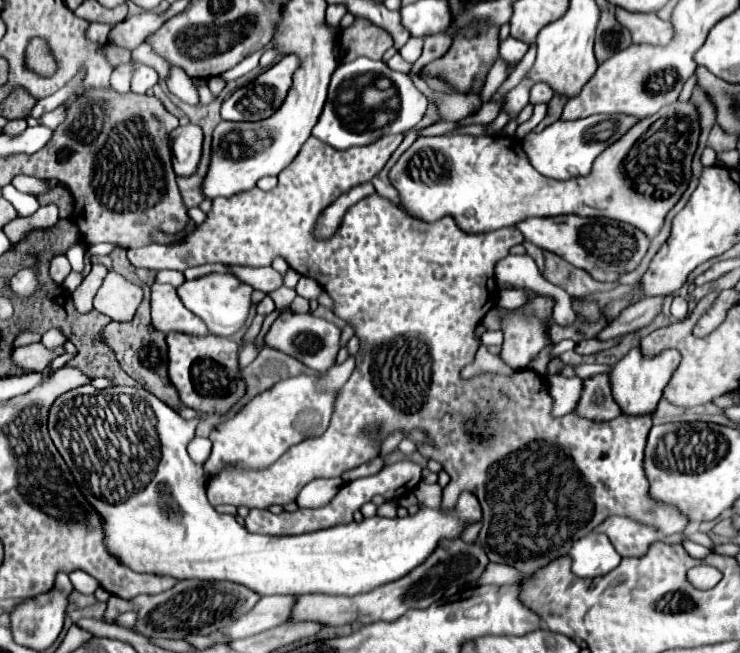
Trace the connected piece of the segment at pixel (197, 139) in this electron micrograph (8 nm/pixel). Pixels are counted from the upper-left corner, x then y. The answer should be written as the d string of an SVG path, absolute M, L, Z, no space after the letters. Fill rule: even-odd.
M197 125L177 127L171 133L171 151L173 151L173 169L181 177L189 177L195 173L199 157L201 157L203 133Z

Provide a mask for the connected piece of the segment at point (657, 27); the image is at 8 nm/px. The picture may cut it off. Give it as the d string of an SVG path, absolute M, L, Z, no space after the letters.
M617 7L615 19L619 19L619 23L631 31L633 43L665 45L671 41L671 23L661 21L655 13L631 13Z

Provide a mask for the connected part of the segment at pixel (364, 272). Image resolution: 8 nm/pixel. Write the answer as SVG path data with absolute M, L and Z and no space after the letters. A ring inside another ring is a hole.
M387 135L363 147L335 151L311 137L301 147L299 155L279 173L279 185L275 189L261 191L253 187L233 197L217 197L213 199L207 219L201 225L195 225L191 235L185 235L181 241L171 245L149 245L127 251L127 257L135 267L155 271L185 271L187 267L205 263L267 267L275 257L281 257L293 271L315 279L327 291L333 299L331 311L349 323L357 339L361 339L355 355L355 371L339 389L339 399L335 399L335 411L327 431L319 437L309 437L293 445L263 471L225 467L207 483L209 503L229 503L235 507L245 505L249 509L269 509L275 503L293 503L307 483L321 477L341 477L341 473L377 457L373 441L363 435L367 425L381 427L385 435L399 427L405 433L419 427L425 429L433 441L433 445L419 447L421 455L439 461L451 477L443 495L457 497L463 491L471 491L479 499L483 509L479 543L493 563L505 563L529 575L553 559L567 555L569 545L591 533L611 515L623 515L639 523L647 523L649 527L655 527L659 535L683 531L687 517L675 507L655 503L647 493L649 481L643 471L643 449L653 425L649 417L619 415L607 423L595 423L575 417L573 413L565 417L551 417L547 385L539 375L527 369L517 371L511 377L479 375L467 381L461 379L461 369L473 361L481 344L475 337L475 327L483 315L497 305L499 287L493 273L495 263L507 257L513 245L523 243L519 229L507 227L489 233L465 233L451 217L443 217L435 223L423 223L405 215L389 199L373 193L349 207L341 227L331 239L317 241L313 237L313 225L321 211L351 187L362 184L364 176L378 174L401 141L403 135Z

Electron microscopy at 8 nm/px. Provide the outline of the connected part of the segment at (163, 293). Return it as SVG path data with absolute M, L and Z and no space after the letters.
M161 283L151 285L151 319L155 329L163 333L169 331L181 331L189 335L209 333L205 323L181 303L173 285Z

